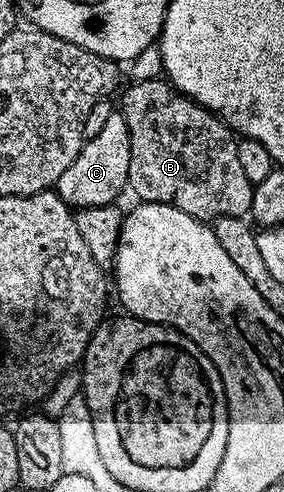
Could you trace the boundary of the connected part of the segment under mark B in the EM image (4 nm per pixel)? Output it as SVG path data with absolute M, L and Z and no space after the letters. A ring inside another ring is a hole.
M156 79L151 81L131 81L128 89L123 93L123 106L121 112L125 123L129 127L129 143L131 144L131 154L129 155L129 175L127 183L130 192L135 192L139 196L140 202L146 203L152 201L158 205L168 205L169 207L177 207L177 211L185 211L185 215L195 217L204 223L214 222L216 217L242 217L246 218L251 212L251 204L253 203L253 191L255 186L249 183L249 179L245 176L245 171L241 167L241 162L237 156L237 137L229 126L219 118L216 113L210 113L205 107L201 107L191 97L179 92L170 81L166 79Z

